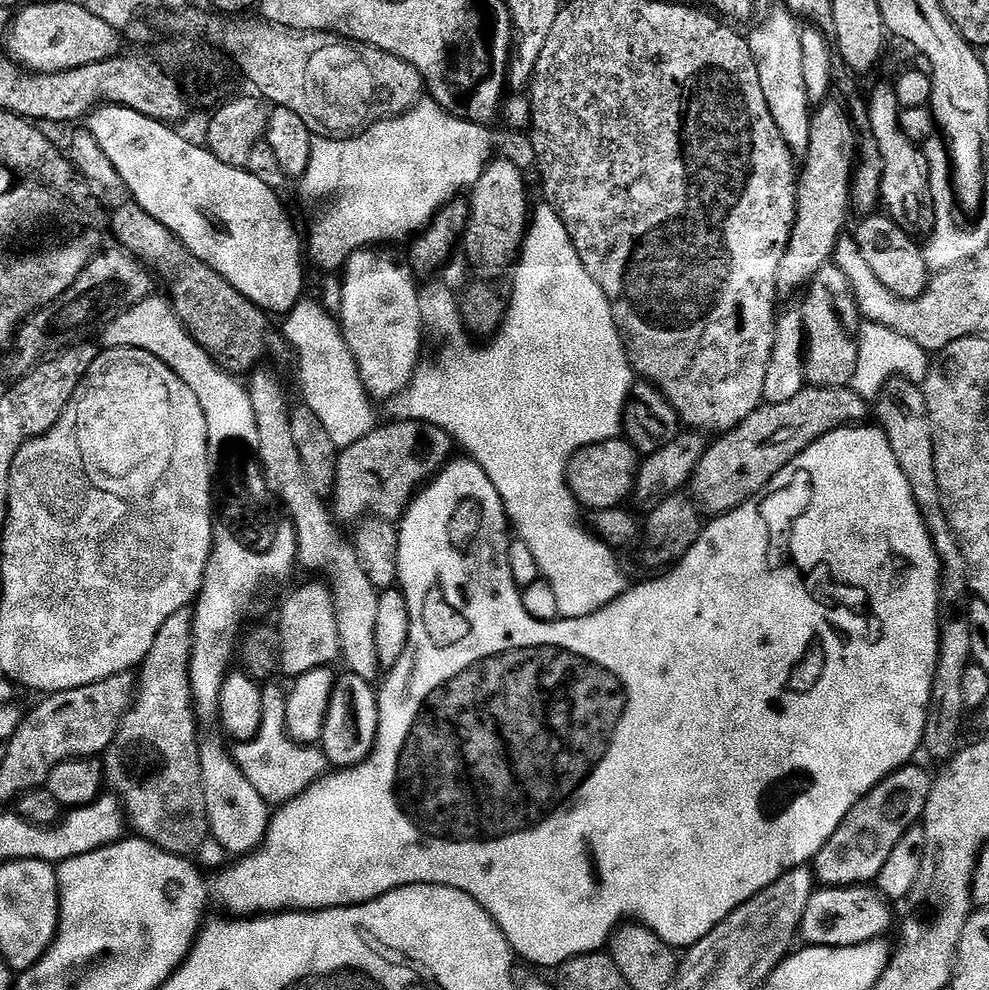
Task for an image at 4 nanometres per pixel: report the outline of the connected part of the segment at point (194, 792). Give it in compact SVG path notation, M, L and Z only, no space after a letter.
M183 608L163 624L162 630L158 630L158 638L154 638L154 646L150 646L150 654L146 654L139 669L138 687L132 706L124 715L114 742L110 742L102 757L107 787L123 806L131 831L133 828L136 831L133 833L139 839L149 840L164 852L185 858L195 857L202 842L210 839L200 765L202 737L196 733L198 717L192 702L192 687L188 677L188 666L192 662L193 619L193 609Z

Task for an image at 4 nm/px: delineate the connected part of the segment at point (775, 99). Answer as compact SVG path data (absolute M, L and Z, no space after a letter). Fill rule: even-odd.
M776 2L765 14L764 21L746 36L750 54L762 78L762 91L766 94L770 114L777 123L778 130L782 130L793 156L797 158L803 157L810 146L810 126L814 111L814 105L806 94L806 74L802 74L801 31L801 21L783 3Z

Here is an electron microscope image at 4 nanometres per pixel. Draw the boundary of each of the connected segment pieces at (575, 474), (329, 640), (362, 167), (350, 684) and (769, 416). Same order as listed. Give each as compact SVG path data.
M624 438L608 440L604 444L591 444L576 451L568 467L568 485L574 498L580 503L581 509L590 508L589 510L595 513L621 507L625 503L624 499L627 501L636 489L636 475L640 470L641 459L641 453L637 452Z
M327 583L304 584L296 588L284 600L280 608L280 641L282 642L282 662L280 672L295 678L310 674L310 670L326 668L341 659L338 622L334 610L332 590Z
M428 98L423 102L414 105L408 112L403 112L400 116L393 116L391 120L381 120L379 124L364 129L359 134L353 134L347 138L316 138L312 141L312 153L310 154L310 166L306 166L304 175L299 177L300 196L308 204L324 204L324 209L316 216L316 221L312 224L312 233L306 236L306 252L320 268L325 268L328 272L339 273L347 265L349 257L353 253L367 249L369 246L380 246L383 240L404 240L408 235L419 233L432 223L436 213L453 199L460 191L471 189L473 184L478 182L478 178L488 167L488 161L493 159L496 148L496 136L492 132L487 132L483 123L470 120L462 116L454 116L445 108L440 107L435 100Z
M349 671L337 675L322 737L322 751L329 765L337 769L353 768L368 759L378 734L379 705L377 689L369 681Z
M805 386L796 397L790 398L790 402L778 402L777 404L764 404L746 422L742 422L734 430L723 433L719 438L709 443L706 454L702 454L702 462L694 470L690 481L690 495L696 502L701 513L715 518L724 512L733 512L739 504L745 504L752 496L763 492L764 488L779 472L782 471L798 454L802 454L818 438L830 434L839 428L860 426L869 419L870 404L863 395L851 386L843 388L813 388Z

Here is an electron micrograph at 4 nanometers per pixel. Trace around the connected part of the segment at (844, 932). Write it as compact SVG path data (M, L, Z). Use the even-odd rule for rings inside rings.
M817 887L812 893L810 903L806 906L806 914L802 914L802 922L798 933L805 945L814 948L845 948L858 946L871 940L887 937L892 928L892 912L889 901L885 900L875 887L858 888L826 888Z

